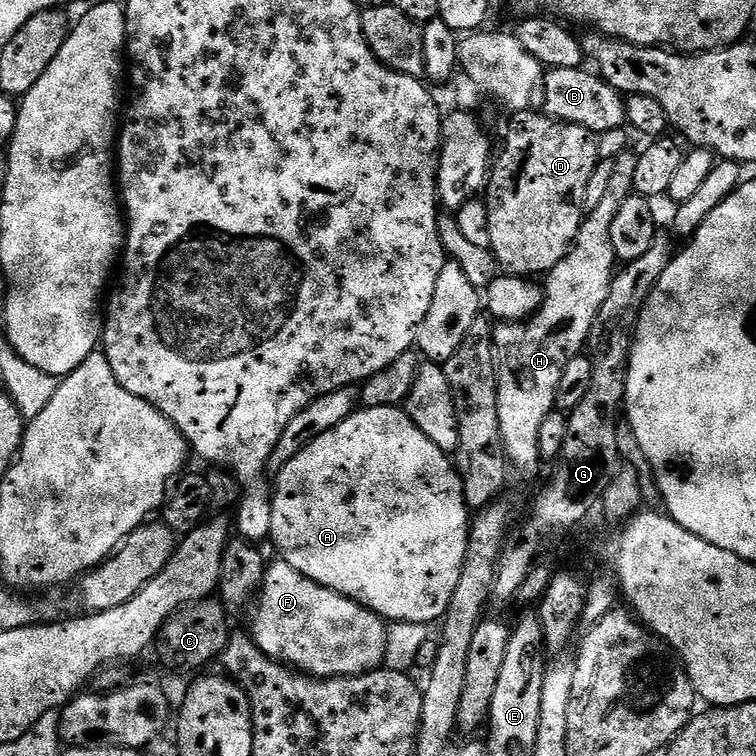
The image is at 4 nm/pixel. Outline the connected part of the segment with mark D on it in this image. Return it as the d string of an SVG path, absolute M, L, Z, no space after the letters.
M525 110L511 117L508 133L504 136L504 149L500 157L495 157L486 184L490 248L499 271L509 276L536 278L539 272L547 274L554 266L558 266L558 262L562 262L580 233L582 217L585 215L586 182L590 182L590 174L594 174L601 161L597 137L591 130L577 124L564 124L536 112Z

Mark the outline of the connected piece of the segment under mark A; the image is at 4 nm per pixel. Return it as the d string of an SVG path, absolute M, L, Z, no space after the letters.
M361 407L353 412L346 422L334 426L334 430L326 430L314 442L304 445L284 468L279 469L280 481L274 484L272 494L272 535L271 543L276 543L279 559L285 560L298 574L306 574L314 582L356 601L364 608L375 612L381 620L392 624L427 624L443 621L446 610L450 606L450 598L454 598L454 590L458 590L458 578L462 578L462 566L468 549L468 529L470 527L470 509L464 501L464 481L449 453L443 452L414 422L407 411L394 408Z

